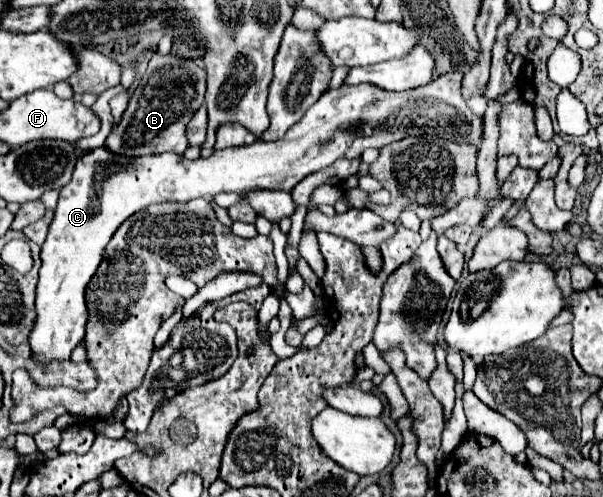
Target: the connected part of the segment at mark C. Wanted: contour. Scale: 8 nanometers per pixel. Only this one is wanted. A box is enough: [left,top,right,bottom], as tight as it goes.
[29,71,483,361]

